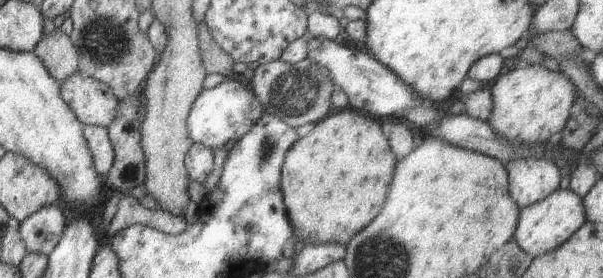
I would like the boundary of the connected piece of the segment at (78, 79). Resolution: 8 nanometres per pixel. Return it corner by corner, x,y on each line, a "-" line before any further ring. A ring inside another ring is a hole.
71,74
65,82
60,82
61,96
63,100
73,109
76,117
84,125
97,125
108,128
117,116
118,98
113,94
111,87
99,82
96,78
84,74

